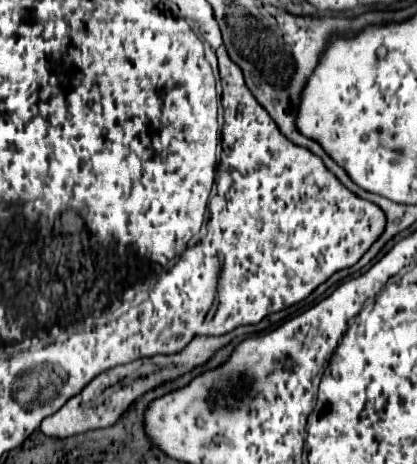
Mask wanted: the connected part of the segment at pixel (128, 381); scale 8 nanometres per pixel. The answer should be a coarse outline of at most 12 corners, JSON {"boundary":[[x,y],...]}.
{"boundary":[[156,358],[100,374],[40,430],[66,438],[112,426],[154,388]]}

